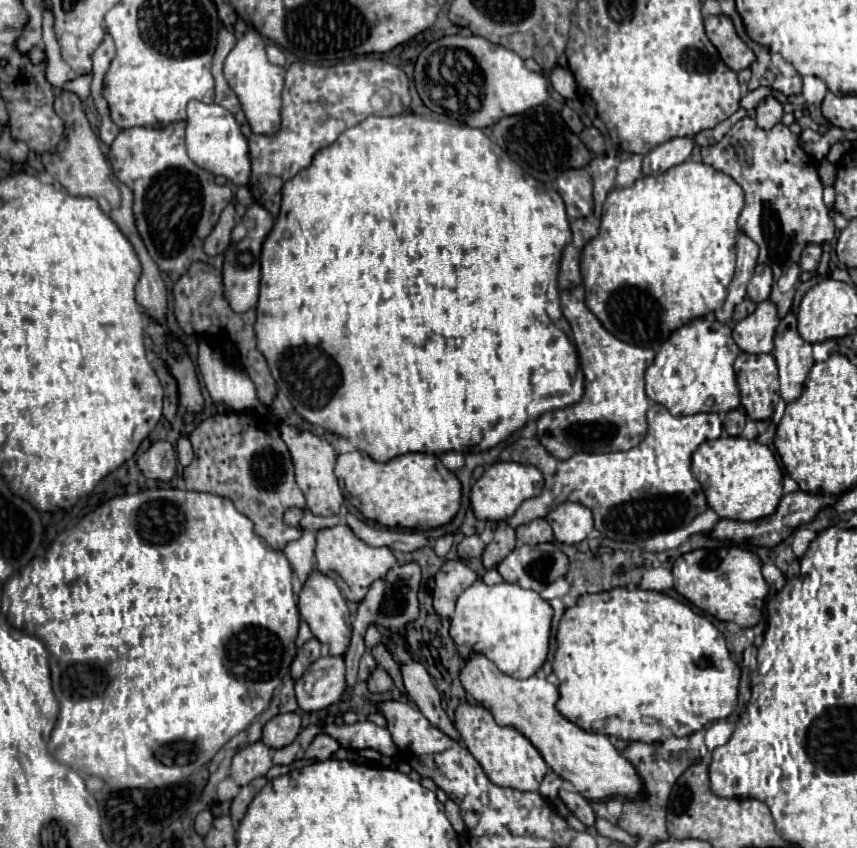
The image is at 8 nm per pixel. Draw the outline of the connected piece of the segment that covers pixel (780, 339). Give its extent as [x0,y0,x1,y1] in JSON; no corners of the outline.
[773,312,815,402]

